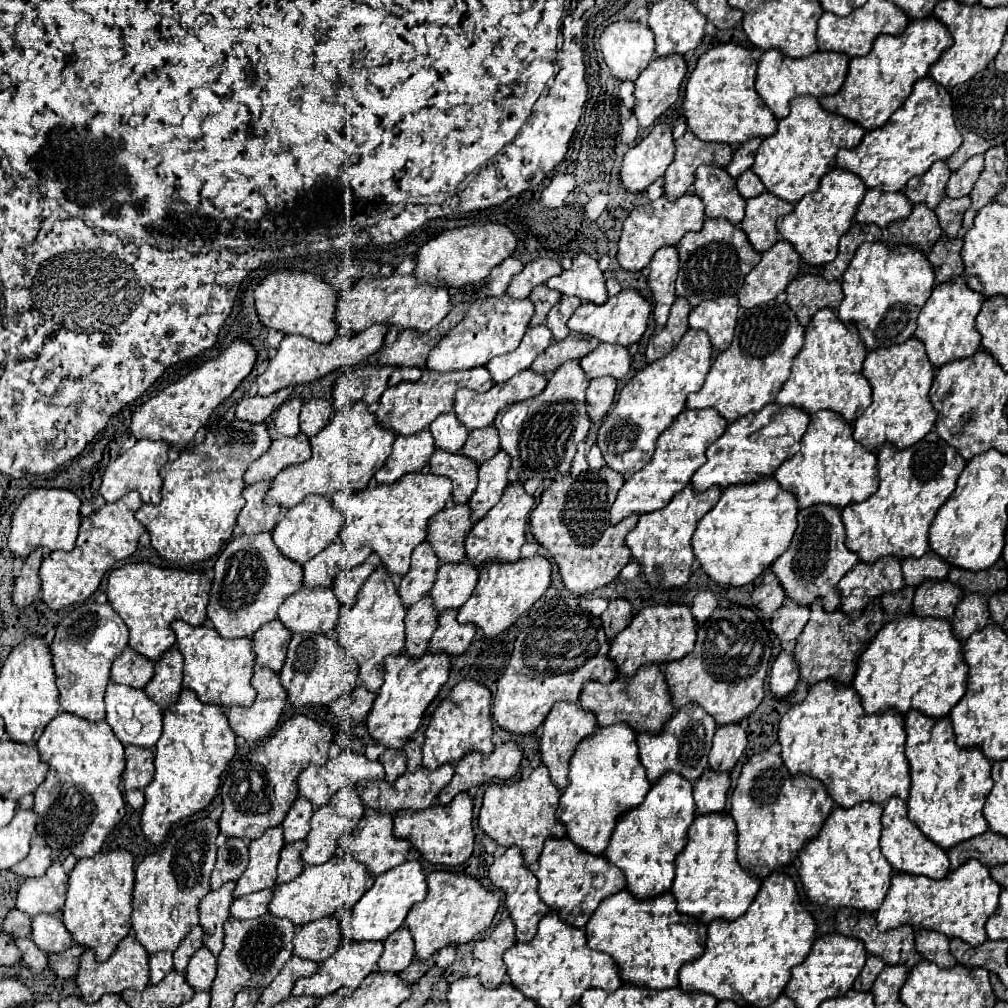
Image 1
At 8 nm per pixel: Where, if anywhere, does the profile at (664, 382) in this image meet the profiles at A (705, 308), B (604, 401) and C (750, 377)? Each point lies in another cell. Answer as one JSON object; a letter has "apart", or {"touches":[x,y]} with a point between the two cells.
{"A":{"touches":[705,334]},"B":{"touches":[611,409]},"C":{"touches":[701,387]}}

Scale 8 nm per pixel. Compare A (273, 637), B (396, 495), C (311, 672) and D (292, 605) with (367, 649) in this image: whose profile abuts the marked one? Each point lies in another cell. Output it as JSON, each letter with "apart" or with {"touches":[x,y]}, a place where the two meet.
{"A":"apart","B":{"touches":[386,569]},"C":{"touches":[348,654]},"D":{"touches":[338,618]}}

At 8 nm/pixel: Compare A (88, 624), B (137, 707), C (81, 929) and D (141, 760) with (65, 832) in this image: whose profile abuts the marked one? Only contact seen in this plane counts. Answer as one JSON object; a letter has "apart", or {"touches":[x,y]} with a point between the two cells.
{"A":{"touches":[81,716]},"B":{"touches":[113,732]},"C":{"touches":[90,856]},"D":{"touches":[123,769]}}

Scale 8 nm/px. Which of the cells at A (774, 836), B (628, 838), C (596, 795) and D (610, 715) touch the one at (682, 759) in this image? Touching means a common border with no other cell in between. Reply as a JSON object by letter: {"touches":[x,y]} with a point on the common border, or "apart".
{"A":"apart","B":{"touches":[677,774]},"C":{"touches":[640,759]},"D":{"touches":[660,728]}}

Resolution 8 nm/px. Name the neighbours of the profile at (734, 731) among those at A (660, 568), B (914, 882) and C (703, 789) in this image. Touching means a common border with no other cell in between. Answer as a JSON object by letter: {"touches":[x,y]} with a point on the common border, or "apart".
{"A":"apart","B":"apart","C":{"touches":[717,770]}}

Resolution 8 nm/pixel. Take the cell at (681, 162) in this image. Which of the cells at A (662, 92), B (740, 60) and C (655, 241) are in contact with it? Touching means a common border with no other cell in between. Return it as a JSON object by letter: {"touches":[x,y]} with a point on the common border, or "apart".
{"A":"apart","B":{"touches":[709,141]},"C":{"touches":[677,197]}}

